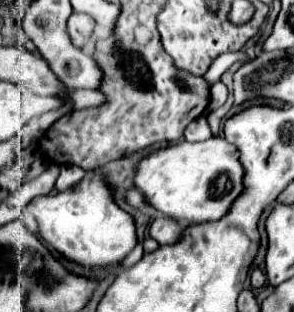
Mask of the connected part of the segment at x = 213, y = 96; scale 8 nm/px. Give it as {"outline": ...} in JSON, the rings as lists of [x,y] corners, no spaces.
{"outline":[[[218,81],[210,87],[210,109],[218,109],[226,102],[228,97],[228,89],[225,85]]]}

